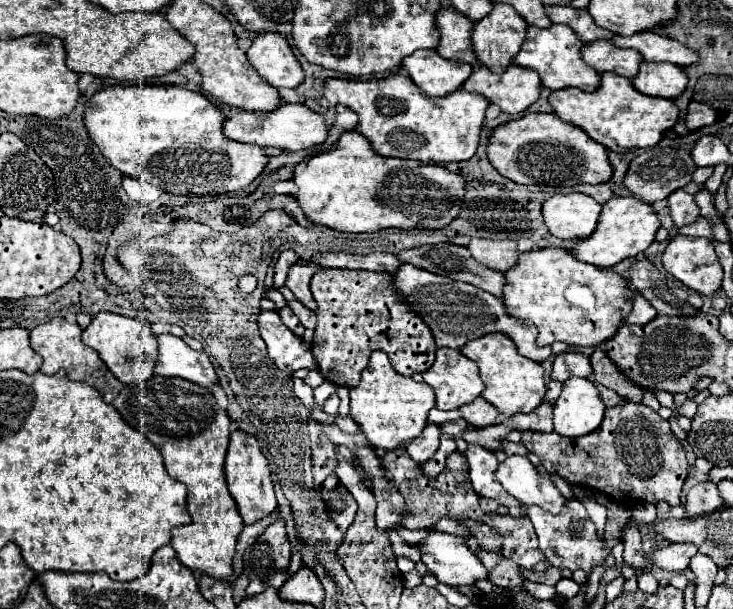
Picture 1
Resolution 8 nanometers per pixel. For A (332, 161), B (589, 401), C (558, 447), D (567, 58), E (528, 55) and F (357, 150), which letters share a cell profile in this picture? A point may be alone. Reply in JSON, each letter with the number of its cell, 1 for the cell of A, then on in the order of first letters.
{"A":1,"B":2,"C":3,"D":4,"E":4,"F":1}

